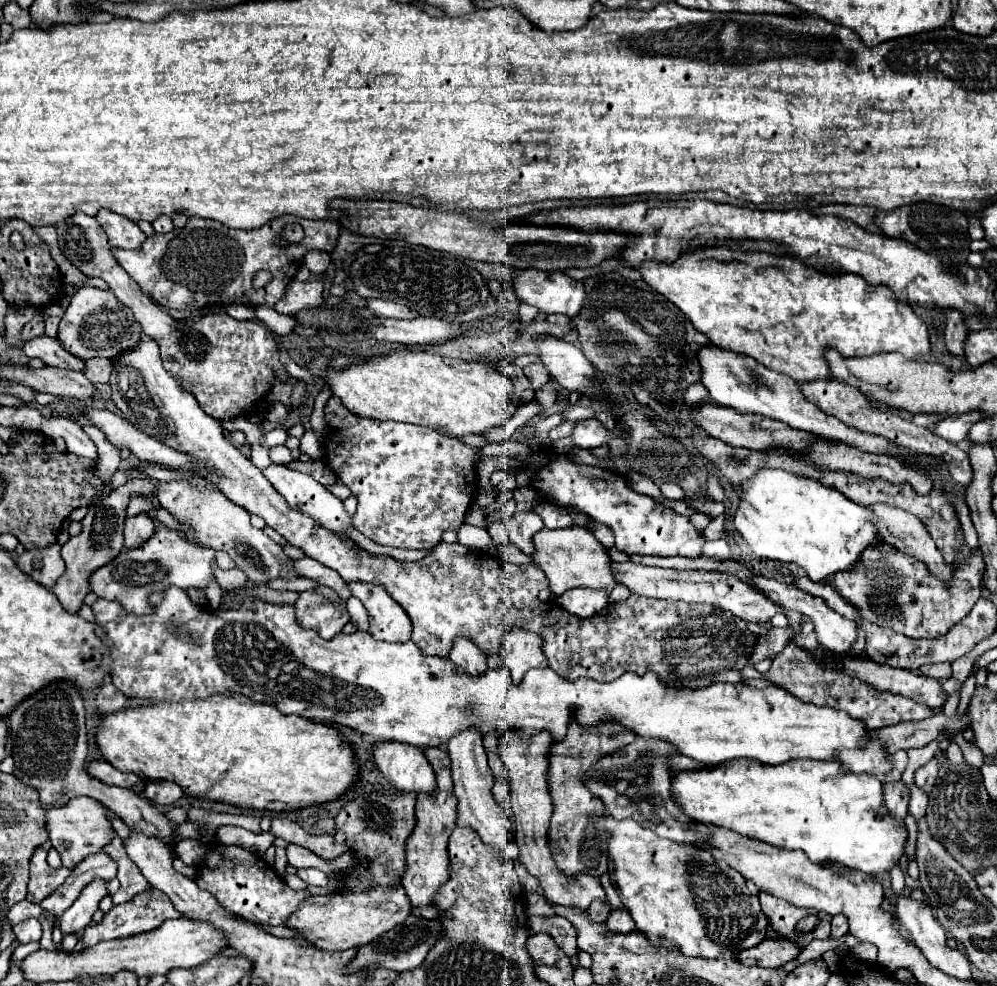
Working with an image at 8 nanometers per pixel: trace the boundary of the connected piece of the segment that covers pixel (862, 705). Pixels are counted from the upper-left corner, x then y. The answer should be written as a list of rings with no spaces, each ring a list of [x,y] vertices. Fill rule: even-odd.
[[[793,641],[785,645],[785,649],[773,659],[771,669],[765,673],[765,679],[773,681],[775,685],[787,689],[791,695],[799,697],[801,701],[815,703],[815,705],[827,705],[833,709],[847,709],[851,717],[867,721],[869,729],[881,729],[887,725],[895,725],[901,721],[919,721],[933,717],[935,711],[923,703],[915,703],[907,697],[891,695],[891,693],[881,693],[867,683],[847,677],[845,673],[831,671],[831,669],[819,669],[819,665],[809,657],[807,651],[799,649]]]

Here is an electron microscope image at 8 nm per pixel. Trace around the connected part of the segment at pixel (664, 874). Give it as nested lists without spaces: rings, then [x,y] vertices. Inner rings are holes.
[[[601,815],[593,819],[593,825],[599,831],[611,833],[607,847],[611,883],[617,889],[621,903],[631,913],[635,927],[641,933],[645,933],[653,945],[659,937],[665,937],[679,945],[681,953],[693,957],[717,957],[725,951],[741,953],[743,949],[749,949],[767,937],[769,919],[763,915],[759,899],[749,893],[745,877],[739,871],[731,869],[725,861],[717,861],[709,849],[699,849],[695,845],[661,839],[633,819],[619,821],[611,815]]]

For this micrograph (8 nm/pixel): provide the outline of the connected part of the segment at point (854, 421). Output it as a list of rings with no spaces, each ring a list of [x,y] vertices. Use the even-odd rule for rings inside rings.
[[[811,381],[811,383],[803,383],[801,389],[807,393],[807,399],[809,401],[815,401],[815,405],[819,405],[819,409],[823,409],[825,413],[837,417],[839,421],[843,421],[845,425],[849,427],[855,427],[859,431],[865,431],[865,433],[873,433],[873,435],[881,435],[885,439],[891,439],[895,441],[897,445],[903,445],[911,451],[917,451],[917,453],[925,453],[925,455],[933,455],[937,459],[941,459],[951,477],[967,487],[971,485],[973,481],[973,469],[971,469],[971,461],[969,461],[969,455],[955,443],[949,443],[937,435],[933,435],[929,429],[925,427],[917,427],[913,425],[911,421],[905,421],[903,417],[899,417],[897,413],[889,413],[889,411],[879,411],[879,407],[871,407],[871,403],[863,397],[863,393],[859,393],[859,389],[851,387],[851,385],[843,385],[843,383],[837,383],[837,381]]]

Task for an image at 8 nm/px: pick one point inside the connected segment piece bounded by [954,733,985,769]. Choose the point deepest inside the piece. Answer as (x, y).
(972, 754)

